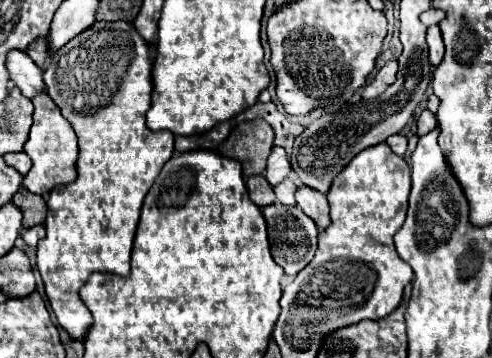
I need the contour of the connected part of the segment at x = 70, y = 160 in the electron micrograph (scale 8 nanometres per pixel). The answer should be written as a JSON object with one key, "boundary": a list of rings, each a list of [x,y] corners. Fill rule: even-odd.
{"boundary":[[[41,90],[33,98],[33,106],[35,106],[33,126],[31,126],[31,132],[29,132],[29,140],[25,144],[25,154],[31,158],[33,168],[23,178],[23,186],[33,194],[43,196],[43,194],[51,192],[55,186],[69,184],[77,178],[75,162],[77,162],[77,156],[79,156],[79,146],[77,146],[77,136],[75,136],[71,124],[67,120],[63,120],[61,110],[51,100],[47,90]]]}

